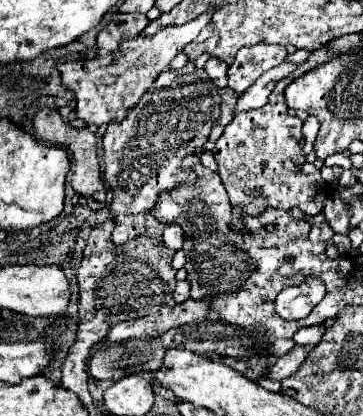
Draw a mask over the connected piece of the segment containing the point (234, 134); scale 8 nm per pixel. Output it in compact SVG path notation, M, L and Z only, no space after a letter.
M325 43L319 49L309 51L307 61L303 61L293 73L275 83L275 89L271 91L267 105L253 111L237 113L233 121L225 127L223 135L217 139L213 147L213 157L219 167L221 183L225 185L227 195L235 207L237 227L233 229L245 231L245 227L239 223L241 213L259 215L265 207L279 207L285 211L297 207L307 215L317 215L323 209L323 201L331 195L331 187L321 179L319 169L305 161L305 155L297 145L297 141L303 137L303 121L287 113L287 101L283 95L285 87L299 75L307 73L309 69L325 61L341 57L341 53L329 53L329 45L331 43Z

